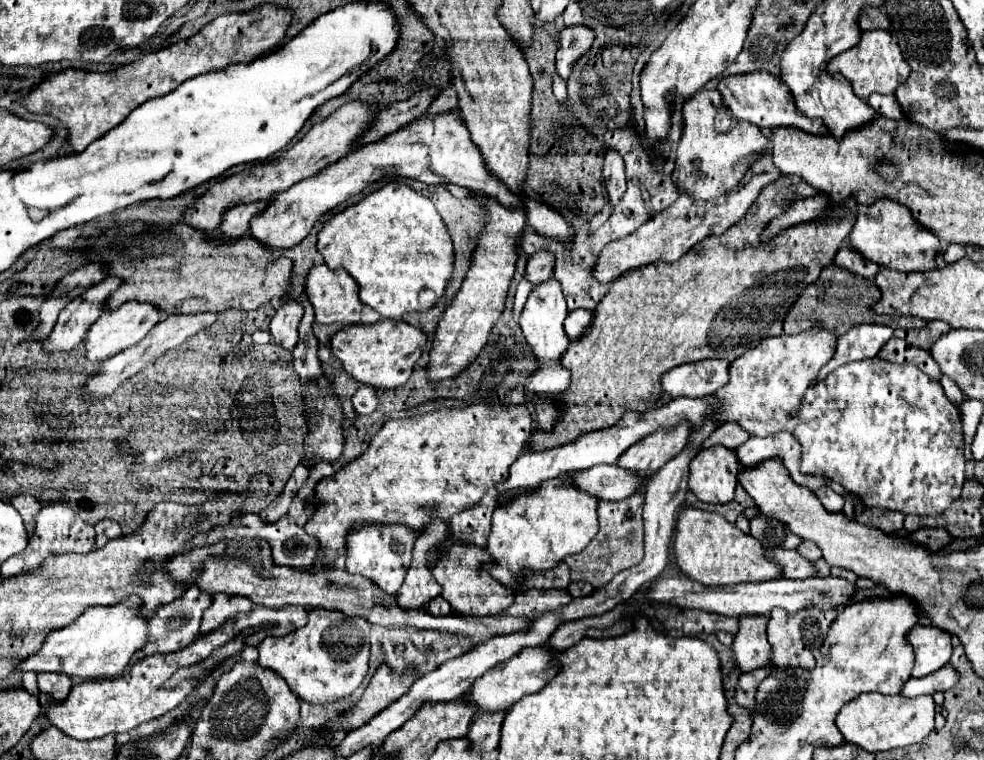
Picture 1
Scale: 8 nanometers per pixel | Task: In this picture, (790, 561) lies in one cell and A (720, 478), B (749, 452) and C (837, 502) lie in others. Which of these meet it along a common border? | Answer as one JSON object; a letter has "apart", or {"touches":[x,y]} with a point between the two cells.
{"A":"apart","B":"apart","C":"apart"}

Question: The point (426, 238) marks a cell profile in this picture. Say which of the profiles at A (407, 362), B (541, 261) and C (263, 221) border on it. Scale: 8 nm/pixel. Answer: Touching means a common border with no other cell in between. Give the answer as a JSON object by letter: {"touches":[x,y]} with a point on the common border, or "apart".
{"A":{"touches":[391,318]},"B":"apart","C":{"touches":[341,206]}}

